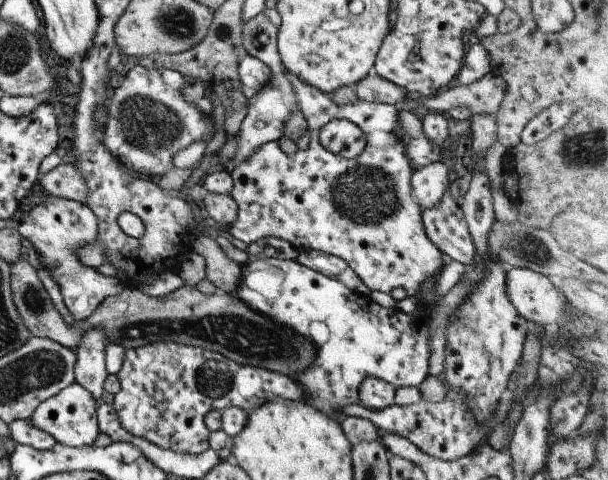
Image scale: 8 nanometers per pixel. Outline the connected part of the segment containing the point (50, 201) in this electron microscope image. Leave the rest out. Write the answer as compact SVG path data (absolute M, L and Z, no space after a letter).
M48 194L44 201L34 205L30 213L20 221L16 228L21 237L28 239L28 244L38 253L44 269L54 273L60 283L64 305L73 319L88 319L107 296L118 295L127 284L107 278L98 269L80 263L76 251L93 245L98 235L96 215L84 202L68 200Z

